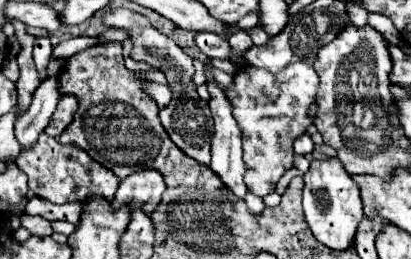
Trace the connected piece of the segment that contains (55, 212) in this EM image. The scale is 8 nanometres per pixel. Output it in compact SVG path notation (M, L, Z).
M33 197L27 207L25 207L25 215L39 215L47 221L69 221L69 223L77 223L79 217L83 213L83 205L81 203L67 203L67 205L53 205L45 199Z

